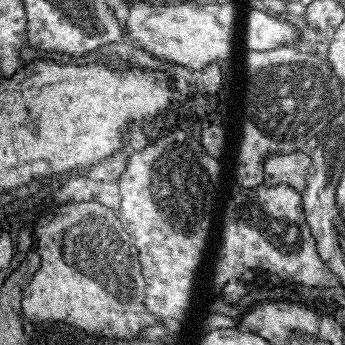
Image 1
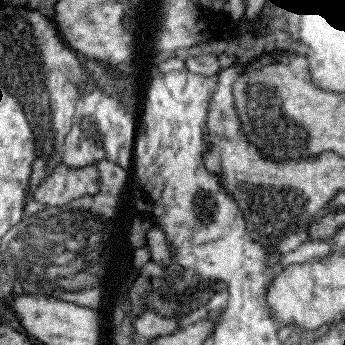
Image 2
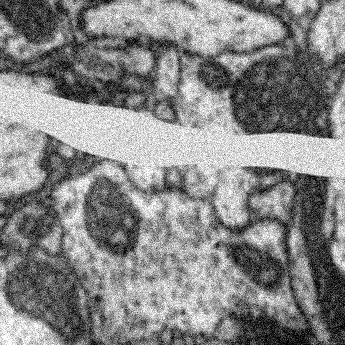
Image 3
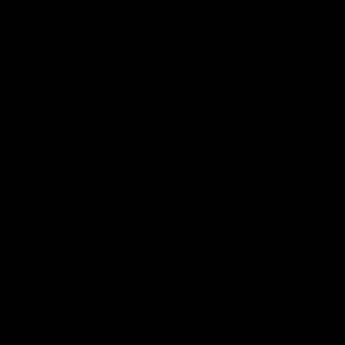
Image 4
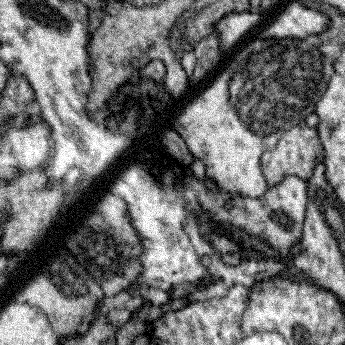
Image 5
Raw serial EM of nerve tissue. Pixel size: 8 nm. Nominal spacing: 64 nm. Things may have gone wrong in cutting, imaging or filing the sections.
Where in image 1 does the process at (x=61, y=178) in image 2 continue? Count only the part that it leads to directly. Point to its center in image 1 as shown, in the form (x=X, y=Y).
(x=291, y=169)

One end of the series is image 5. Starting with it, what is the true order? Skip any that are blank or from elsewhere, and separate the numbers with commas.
5, 2, 3, 1

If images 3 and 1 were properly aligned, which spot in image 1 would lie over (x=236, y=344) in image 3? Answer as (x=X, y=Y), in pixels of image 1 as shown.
(x=243, y=303)

